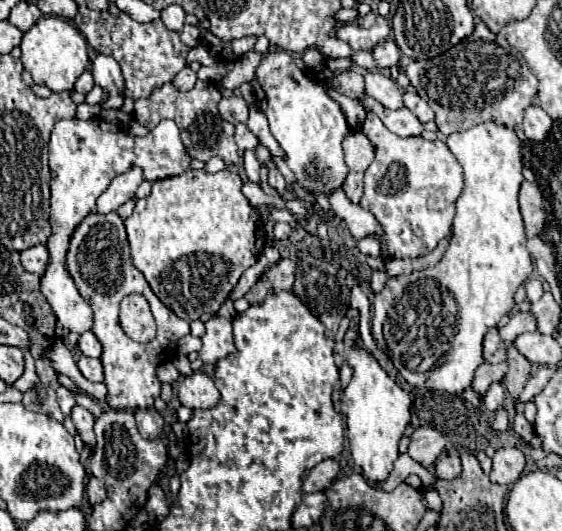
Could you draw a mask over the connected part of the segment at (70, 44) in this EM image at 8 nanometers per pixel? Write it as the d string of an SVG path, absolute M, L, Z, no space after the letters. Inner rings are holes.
M41 17L21 41L23 67L33 75L33 81L47 85L51 91L71 91L79 75L87 69L87 41L77 27L61 17Z

